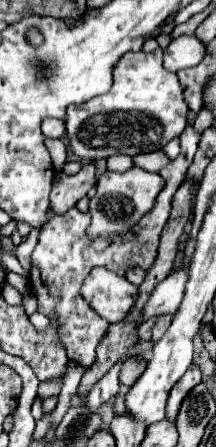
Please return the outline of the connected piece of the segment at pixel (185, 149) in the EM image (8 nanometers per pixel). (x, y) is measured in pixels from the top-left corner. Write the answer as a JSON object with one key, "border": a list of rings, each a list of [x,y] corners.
{"border":[[[192,123],[186,125],[184,133],[180,135],[180,145],[182,151],[180,155],[166,165],[160,175],[166,181],[164,189],[160,191],[156,205],[152,207],[150,213],[146,213],[140,223],[124,237],[112,237],[112,239],[100,239],[92,241],[84,235],[90,215],[80,213],[78,209],[70,209],[64,215],[56,215],[46,225],[40,229],[40,239],[36,249],[32,251],[32,271],[30,271],[30,287],[34,289],[36,301],[38,301],[38,313],[46,315],[50,321],[56,321],[58,325],[58,337],[68,353],[70,359],[78,361],[82,367],[92,367],[96,361],[96,347],[108,335],[110,323],[104,321],[92,307],[88,307],[88,301],[80,295],[80,287],[88,273],[94,267],[106,267],[112,269],[116,275],[124,275],[130,267],[142,267],[150,269],[154,259],[156,259],[156,249],[158,249],[158,239],[160,231],[164,229],[168,217],[170,217],[170,203],[180,187],[180,183],[186,177],[186,171],[192,163],[192,157],[196,153],[200,135],[192,129]]]}

